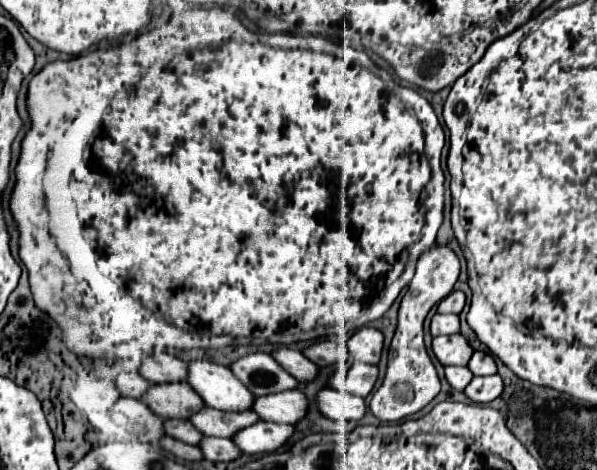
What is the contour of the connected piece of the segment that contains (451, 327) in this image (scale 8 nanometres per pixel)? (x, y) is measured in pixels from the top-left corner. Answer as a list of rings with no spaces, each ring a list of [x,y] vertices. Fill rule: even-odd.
[[[434,314],[430,332],[432,332],[432,336],[456,334],[456,332],[460,332],[460,318],[456,314]]]

